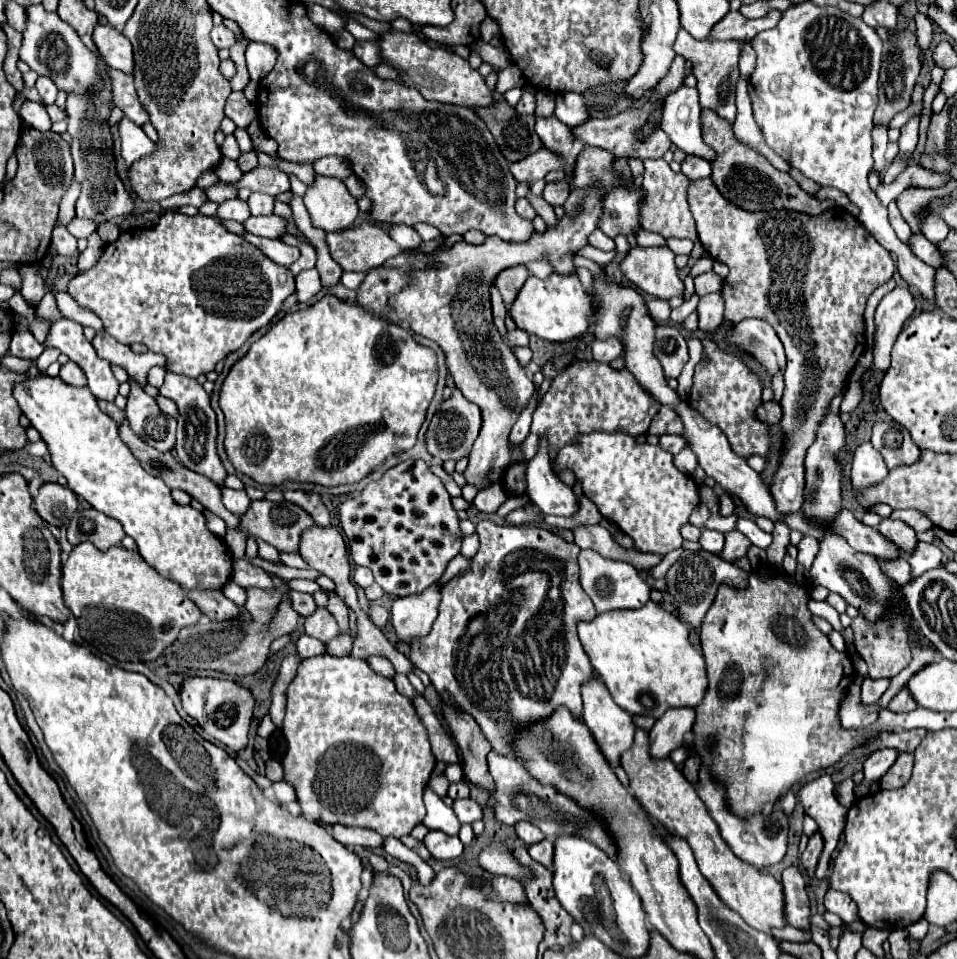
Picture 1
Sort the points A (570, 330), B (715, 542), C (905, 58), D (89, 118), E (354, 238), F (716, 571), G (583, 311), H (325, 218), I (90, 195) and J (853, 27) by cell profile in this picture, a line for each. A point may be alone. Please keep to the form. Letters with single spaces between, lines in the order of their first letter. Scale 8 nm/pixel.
A G
B
C
D I
E
F
H
J

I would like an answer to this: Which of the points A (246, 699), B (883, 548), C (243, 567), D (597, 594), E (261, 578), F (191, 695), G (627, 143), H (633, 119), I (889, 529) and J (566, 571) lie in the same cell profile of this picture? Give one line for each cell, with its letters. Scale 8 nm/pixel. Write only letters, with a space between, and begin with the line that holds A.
A F
B
C E
D
G H
I
J

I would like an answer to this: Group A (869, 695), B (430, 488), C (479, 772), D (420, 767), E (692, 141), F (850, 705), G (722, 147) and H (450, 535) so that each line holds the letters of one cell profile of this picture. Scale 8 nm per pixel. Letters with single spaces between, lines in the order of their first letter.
A
B H
C
D
E
F
G

